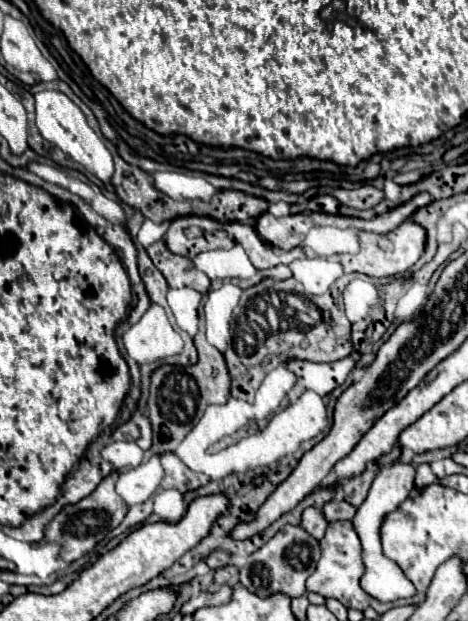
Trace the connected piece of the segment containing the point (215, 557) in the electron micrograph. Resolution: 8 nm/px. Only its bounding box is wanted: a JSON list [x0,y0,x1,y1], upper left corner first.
[206,550,232,568]

